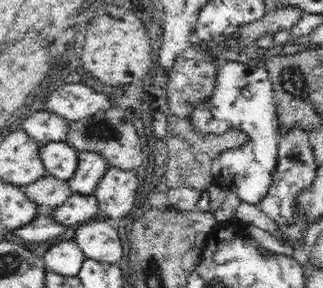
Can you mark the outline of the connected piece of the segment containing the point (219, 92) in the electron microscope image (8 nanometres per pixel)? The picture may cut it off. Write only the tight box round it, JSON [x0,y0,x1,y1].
[186,61,279,205]

